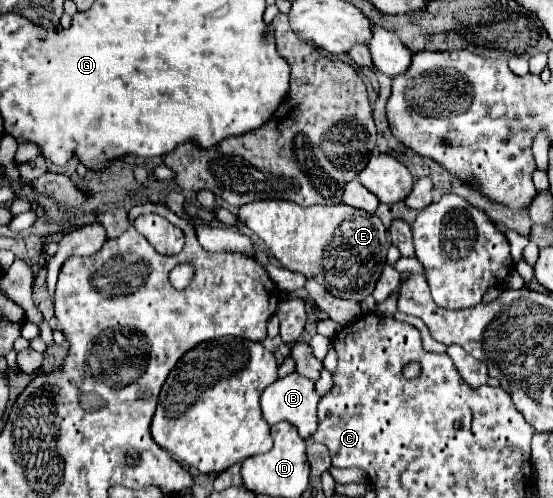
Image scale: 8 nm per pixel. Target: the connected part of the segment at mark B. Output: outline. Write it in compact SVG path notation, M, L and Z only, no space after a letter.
M297 372L287 374L285 378L275 380L271 386L267 386L261 394L261 410L263 410L263 418L269 424L277 424L277 422L289 422L293 426L297 426L299 434L307 440L315 430L317 430L317 402L319 402L319 394L315 392L315 382L299 376Z

